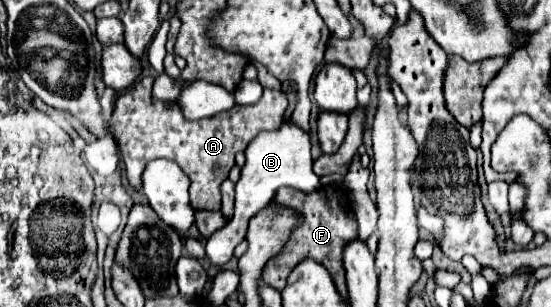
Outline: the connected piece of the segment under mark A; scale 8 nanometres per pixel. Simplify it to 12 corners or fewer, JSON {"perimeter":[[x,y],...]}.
{"perimeter":[[153,78],[105,120],[131,186],[153,158],[189,176],[195,210],[221,208],[235,154],[283,124],[287,96],[203,120],[151,102]]}

